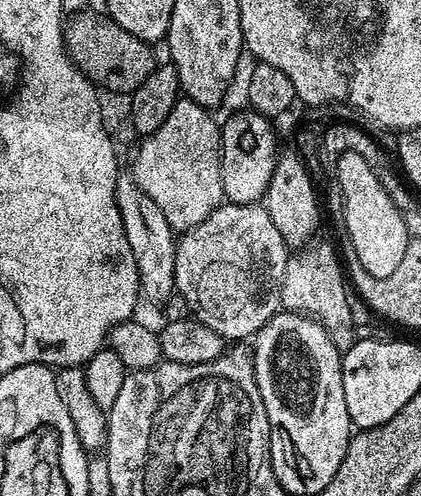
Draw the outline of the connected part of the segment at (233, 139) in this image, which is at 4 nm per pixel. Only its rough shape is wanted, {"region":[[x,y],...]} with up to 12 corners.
{"region":[[251,107],[222,121],[231,204],[254,205],[276,170],[278,134]]}

